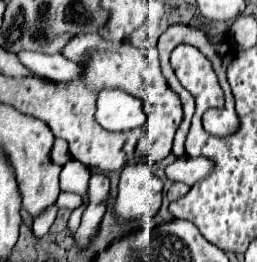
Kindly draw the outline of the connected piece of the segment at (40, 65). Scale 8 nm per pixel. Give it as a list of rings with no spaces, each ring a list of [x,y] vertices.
[[[19,51],[19,61],[31,71],[41,77],[53,79],[53,81],[69,81],[79,77],[81,67],[63,55],[47,55],[47,53],[35,53],[35,51]]]

